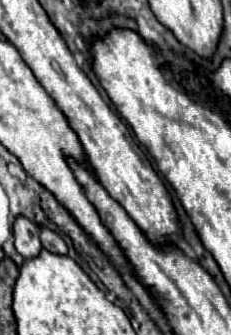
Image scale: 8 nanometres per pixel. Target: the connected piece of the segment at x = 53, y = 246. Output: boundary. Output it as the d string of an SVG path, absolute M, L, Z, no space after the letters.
M41 228L41 244L43 244L43 248L49 250L49 252L67 254L67 246L65 246L63 238L61 238L57 232L49 230L49 228Z

